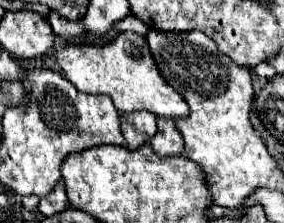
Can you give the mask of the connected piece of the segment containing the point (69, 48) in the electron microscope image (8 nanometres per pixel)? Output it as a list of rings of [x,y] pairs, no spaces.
[[[133,31],[119,33],[107,45],[65,43],[63,49],[55,49],[55,61],[61,67],[65,79],[79,87],[79,91],[109,95],[119,113],[145,109],[155,113],[157,117],[167,119],[185,117],[189,113],[189,107],[183,97],[161,79],[145,37]]]

